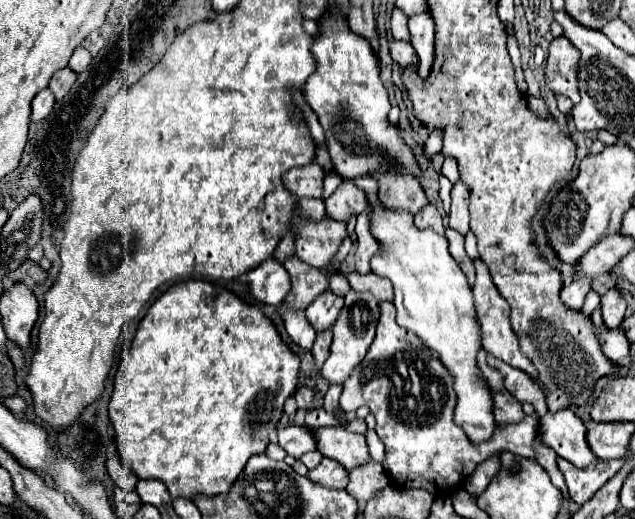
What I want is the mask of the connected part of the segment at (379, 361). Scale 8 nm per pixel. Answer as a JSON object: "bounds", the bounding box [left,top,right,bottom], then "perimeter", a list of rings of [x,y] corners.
{"bounds":[340,302,538,498],"perimeter":[[[380,302],[380,320],[376,328],[376,338],[366,354],[366,358],[352,370],[350,378],[342,384],[344,392],[340,396],[342,410],[358,410],[360,406],[368,406],[376,414],[376,434],[386,446],[386,460],[384,470],[392,478],[394,484],[402,488],[426,488],[434,498],[438,496],[450,496],[454,490],[460,488],[468,476],[476,470],[480,462],[484,462],[494,452],[506,450],[524,458],[534,458],[532,450],[532,438],[538,432],[538,416],[526,416],[526,420],[518,424],[508,424],[506,428],[498,426],[494,436],[480,446],[472,446],[462,428],[458,428],[452,420],[454,410],[454,390],[452,390],[452,376],[438,364],[434,352],[430,352],[418,336],[412,332],[406,332],[396,324],[396,312],[392,302]]]}

